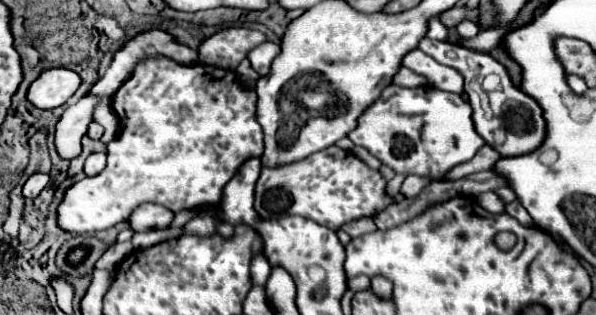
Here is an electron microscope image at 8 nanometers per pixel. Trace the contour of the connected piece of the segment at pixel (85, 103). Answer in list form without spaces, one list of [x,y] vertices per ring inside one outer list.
[[[93,94],[83,96],[75,106],[69,106],[55,128],[55,148],[63,160],[75,160],[81,154],[81,136],[87,132],[91,112],[99,102],[109,104],[109,96],[97,98]]]

